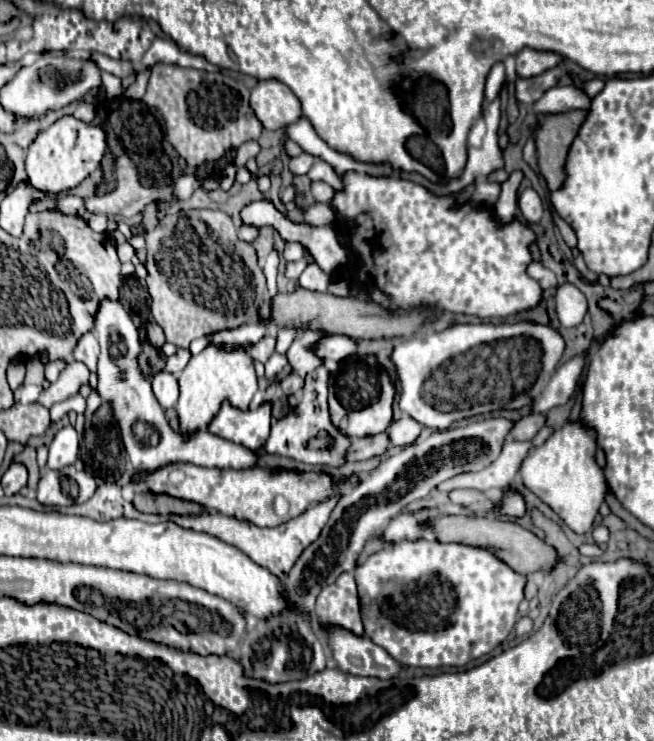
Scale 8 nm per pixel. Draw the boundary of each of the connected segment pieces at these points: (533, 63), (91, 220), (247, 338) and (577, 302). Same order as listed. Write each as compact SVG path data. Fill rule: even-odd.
M524 48L516 54L516 74L520 78L538 76L562 62L562 56L556 52L538 52L532 48Z
M86 212L82 218L88 222L88 226L90 226L92 230L96 230L96 232L106 232L108 222L106 222L106 218L104 218L104 216L94 216L94 214Z
M248 324L242 328L234 328L234 332L216 332L210 336L216 344L256 344L266 334L266 324Z
M562 284L556 290L556 312L562 326L578 326L586 314L586 296L574 284Z

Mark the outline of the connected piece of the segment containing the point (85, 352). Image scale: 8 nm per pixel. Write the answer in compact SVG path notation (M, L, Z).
M88 332L86 336L82 336L82 340L78 342L78 348L74 350L72 358L78 362L84 362L88 366L90 372L96 372L96 362L98 362L98 354L100 354L100 346L98 340L92 332Z

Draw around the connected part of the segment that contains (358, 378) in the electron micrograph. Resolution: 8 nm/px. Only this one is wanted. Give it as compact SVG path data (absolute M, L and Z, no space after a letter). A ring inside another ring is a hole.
M350 356L342 368L330 376L330 416L332 424L348 438L380 434L392 422L392 400L394 386L386 370L380 368L374 356Z

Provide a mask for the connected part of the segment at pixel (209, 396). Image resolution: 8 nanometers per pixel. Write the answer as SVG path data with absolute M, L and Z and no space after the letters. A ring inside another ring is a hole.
M210 346L198 356L192 356L188 366L178 376L180 398L176 404L176 414L180 422L182 436L190 436L196 430L208 430L210 422L218 414L224 400L228 400L234 408L246 410L258 390L254 364L248 352L224 352L222 346Z

